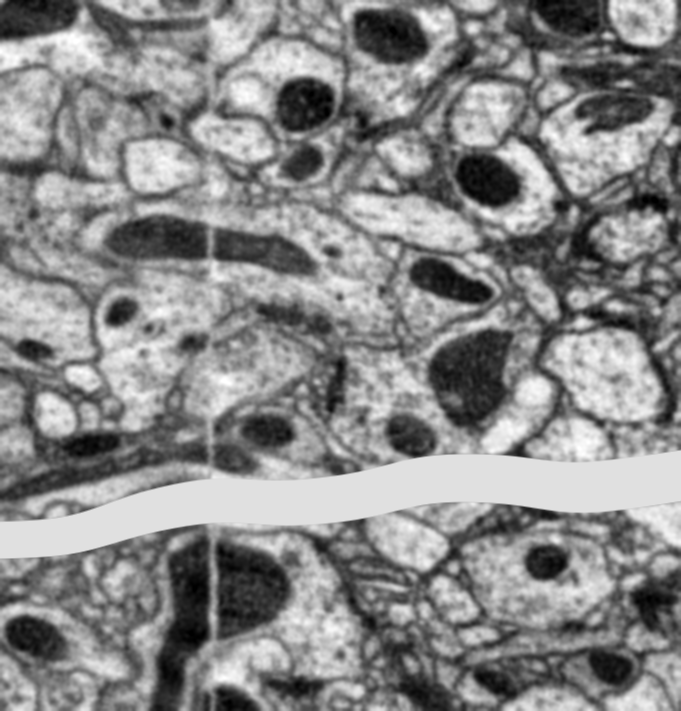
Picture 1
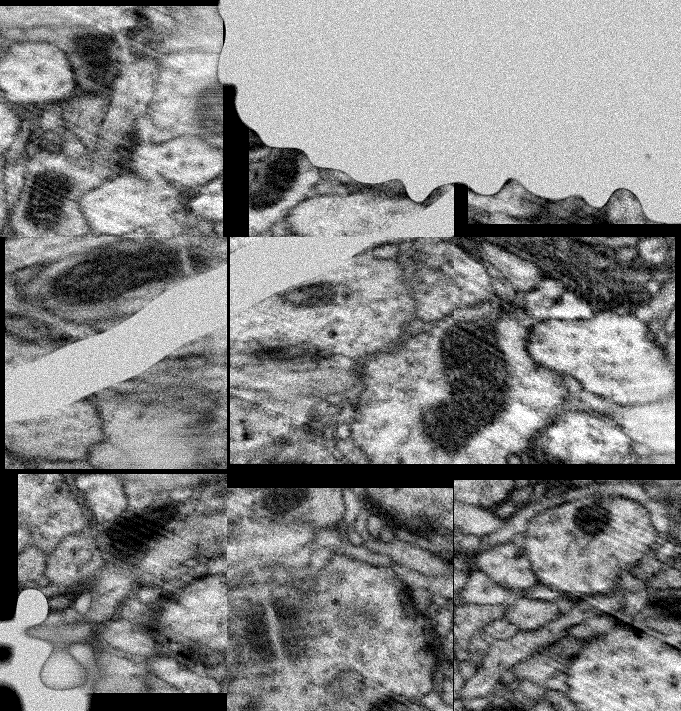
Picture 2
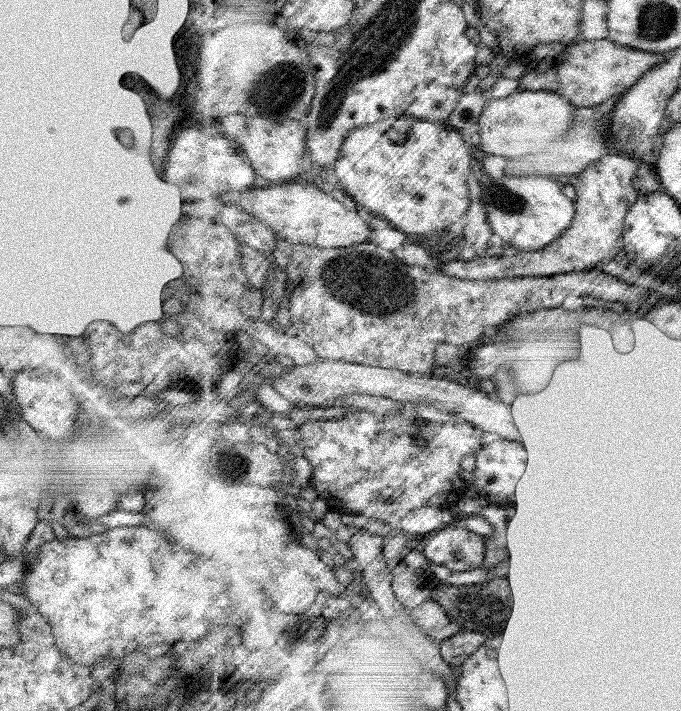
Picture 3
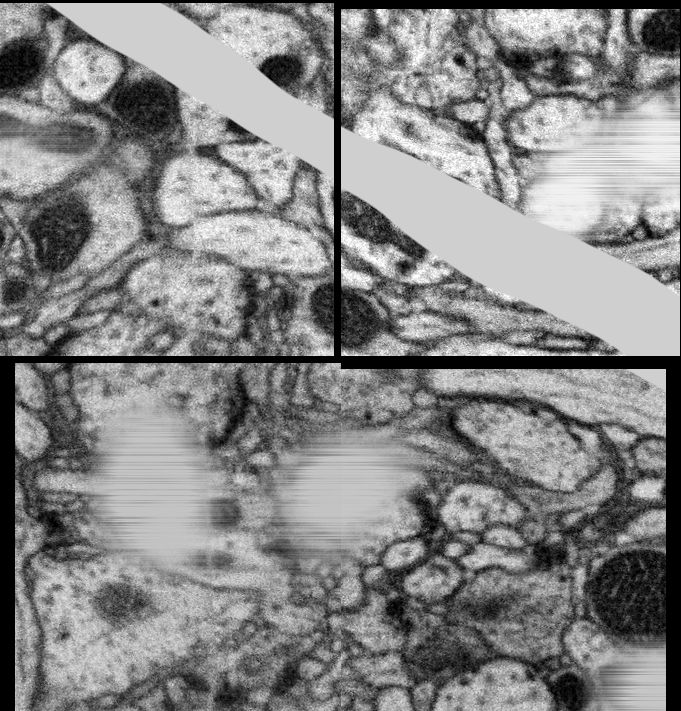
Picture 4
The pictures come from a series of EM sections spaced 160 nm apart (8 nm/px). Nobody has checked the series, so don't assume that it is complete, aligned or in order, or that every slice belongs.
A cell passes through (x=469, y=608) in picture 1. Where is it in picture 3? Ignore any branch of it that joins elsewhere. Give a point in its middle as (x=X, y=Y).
(x=458, y=547)

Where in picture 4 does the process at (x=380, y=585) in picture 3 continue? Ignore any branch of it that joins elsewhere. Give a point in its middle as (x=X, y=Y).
(x=342, y=584)

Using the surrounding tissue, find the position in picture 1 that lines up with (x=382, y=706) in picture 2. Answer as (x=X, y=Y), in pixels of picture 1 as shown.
(x=299, y=685)

